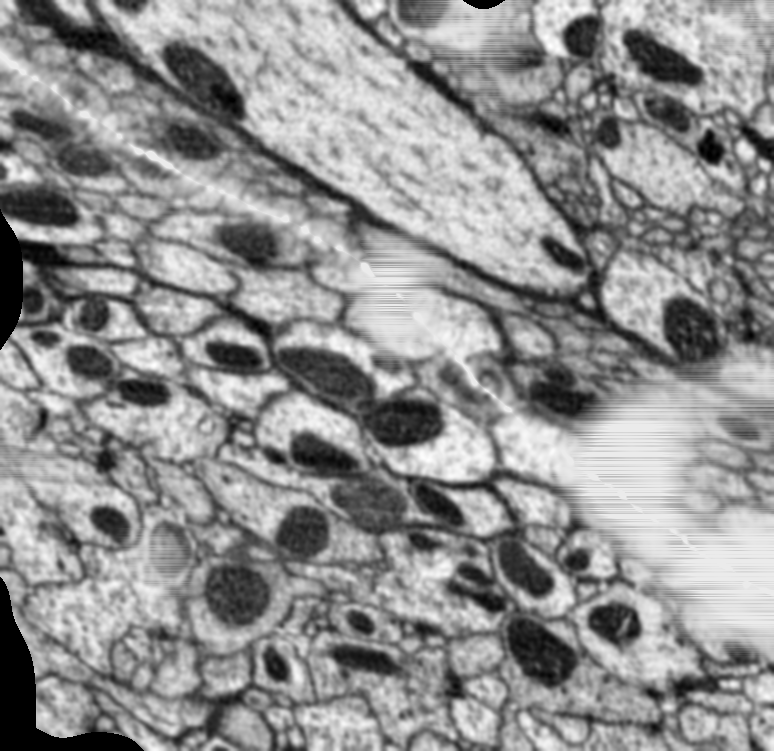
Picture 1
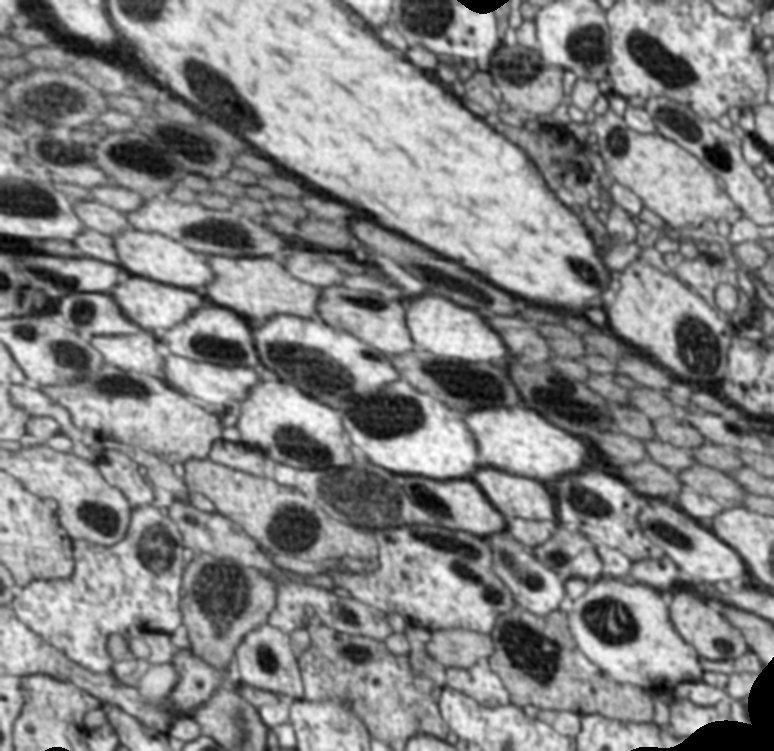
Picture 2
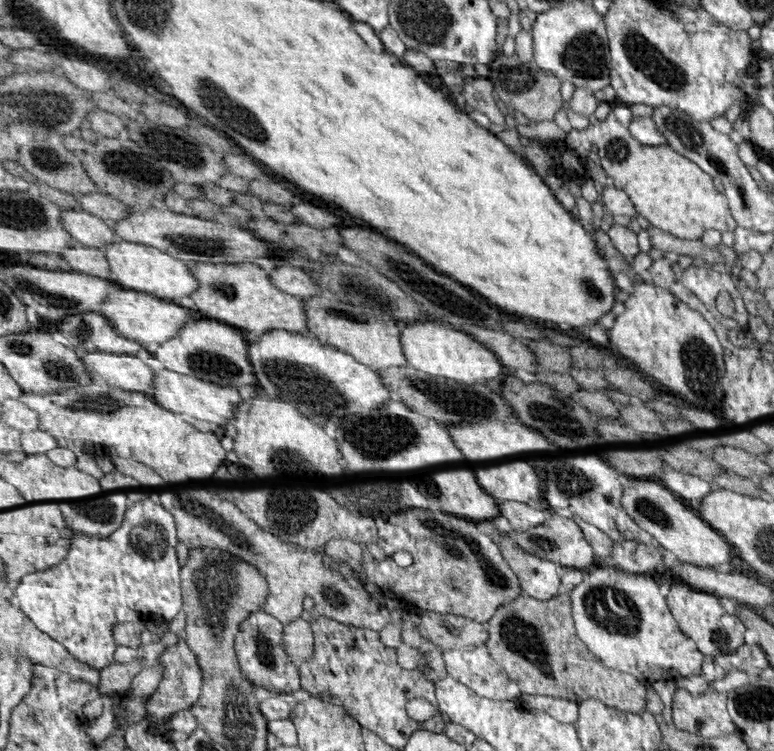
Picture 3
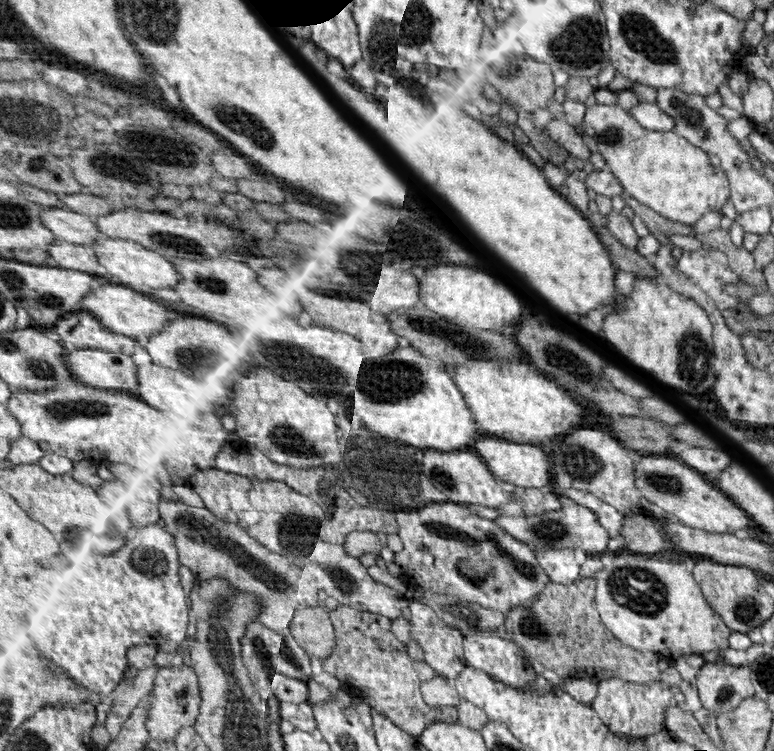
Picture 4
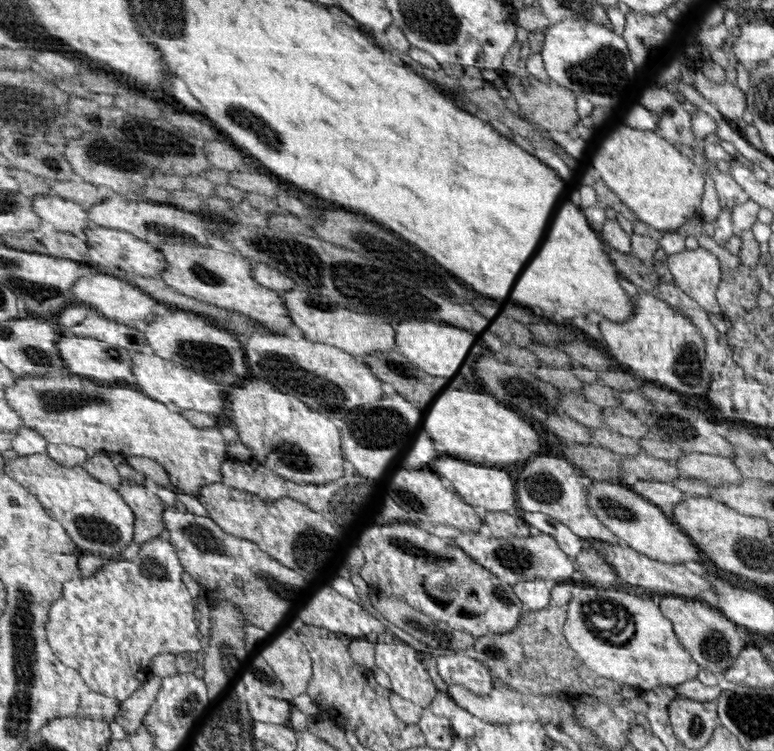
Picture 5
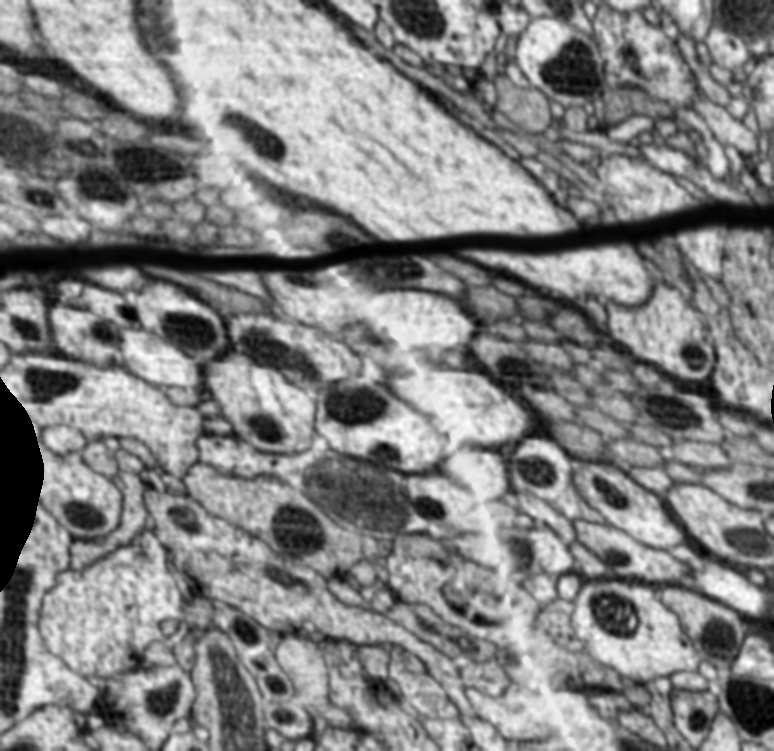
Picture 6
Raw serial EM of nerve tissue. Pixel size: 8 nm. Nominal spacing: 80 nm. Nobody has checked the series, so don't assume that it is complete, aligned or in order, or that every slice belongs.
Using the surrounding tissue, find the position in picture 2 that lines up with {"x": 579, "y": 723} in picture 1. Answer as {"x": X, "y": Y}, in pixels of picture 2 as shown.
{"x": 570, "y": 717}

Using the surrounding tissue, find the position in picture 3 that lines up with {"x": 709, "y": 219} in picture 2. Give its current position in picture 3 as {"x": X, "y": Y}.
{"x": 710, "y": 225}

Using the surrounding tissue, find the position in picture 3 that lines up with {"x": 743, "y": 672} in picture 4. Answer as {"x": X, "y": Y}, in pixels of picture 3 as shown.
{"x": 718, "y": 702}

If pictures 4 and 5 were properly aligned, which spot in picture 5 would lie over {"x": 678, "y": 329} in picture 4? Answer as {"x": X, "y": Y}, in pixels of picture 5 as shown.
{"x": 671, "y": 329}

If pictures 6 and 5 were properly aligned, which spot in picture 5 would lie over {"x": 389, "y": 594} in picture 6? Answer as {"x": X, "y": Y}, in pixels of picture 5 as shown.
{"x": 367, "y": 585}

